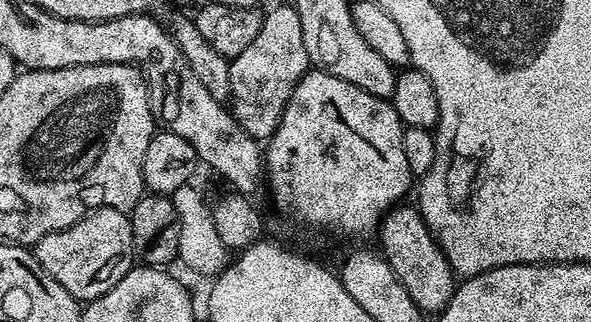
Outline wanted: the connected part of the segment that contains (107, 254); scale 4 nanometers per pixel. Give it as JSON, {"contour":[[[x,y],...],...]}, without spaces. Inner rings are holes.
{"contour":[[[100,206],[89,210],[82,220],[70,224],[70,228],[62,228],[58,232],[50,232],[50,236],[42,236],[34,247],[38,264],[70,292],[81,303],[93,302],[98,296],[110,292],[122,276],[134,265],[132,248],[132,220],[123,210]]]}

